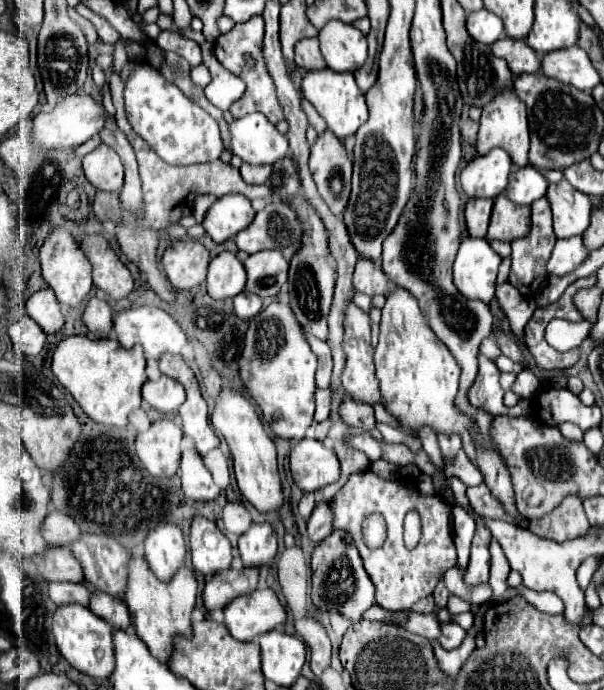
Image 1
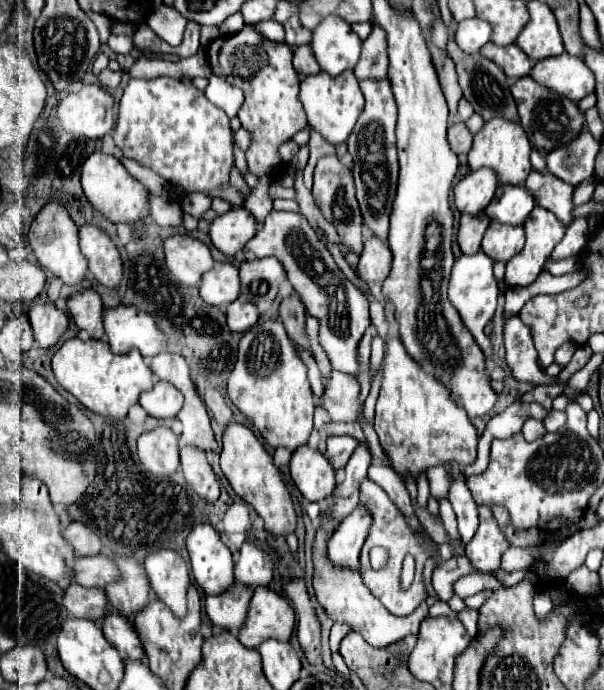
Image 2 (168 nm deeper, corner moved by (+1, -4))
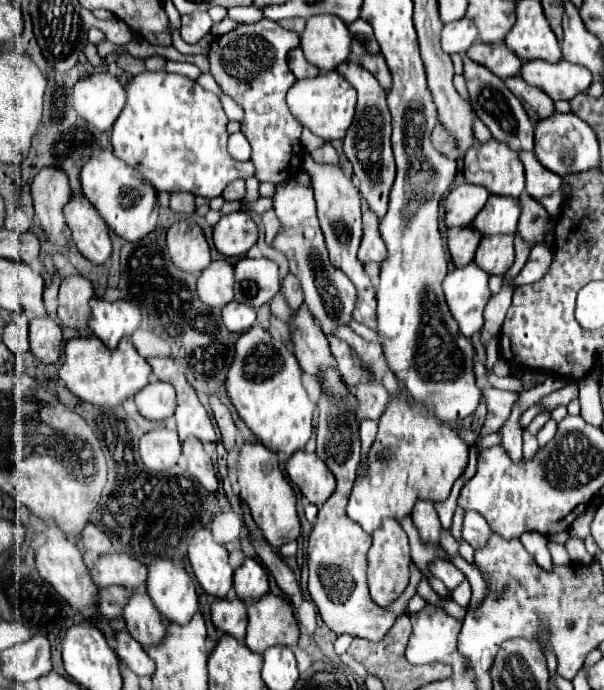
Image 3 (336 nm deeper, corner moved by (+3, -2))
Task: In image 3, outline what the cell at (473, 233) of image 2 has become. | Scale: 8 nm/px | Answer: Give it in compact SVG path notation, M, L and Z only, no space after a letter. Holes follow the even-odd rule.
M472 226L464 228L450 228L448 230L448 250L452 256L452 262L456 266L466 266L468 262L474 260L474 252L480 244L482 234L476 232Z

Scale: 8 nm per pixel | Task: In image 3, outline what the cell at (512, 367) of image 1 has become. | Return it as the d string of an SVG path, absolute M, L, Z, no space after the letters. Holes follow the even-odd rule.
M470 262L464 268L454 268L452 272L448 272L442 286L448 308L458 322L460 332L466 338L480 332L484 326L482 310L490 300L488 274L474 262Z

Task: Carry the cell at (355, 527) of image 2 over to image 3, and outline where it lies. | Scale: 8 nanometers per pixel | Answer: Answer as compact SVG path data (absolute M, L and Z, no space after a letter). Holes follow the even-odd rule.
M402 386L400 392L390 394L390 402L378 420L378 436L348 502L348 518L372 534L380 528L382 518L402 520L408 516L418 498L432 502L446 500L466 464L468 444L462 436L444 424L426 404L414 402Z

